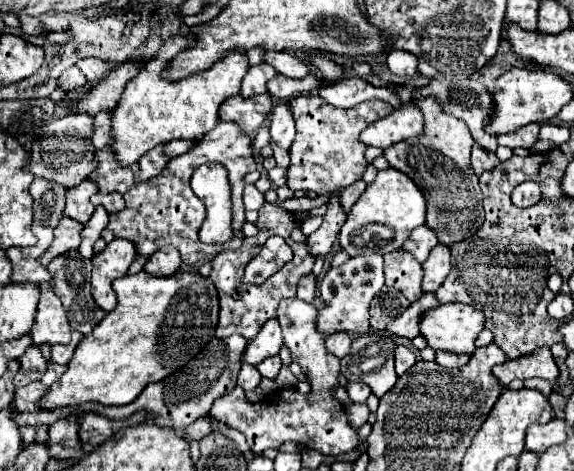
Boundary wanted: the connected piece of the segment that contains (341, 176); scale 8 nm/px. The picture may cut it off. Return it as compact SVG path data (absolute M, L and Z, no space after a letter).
M319 93L299 95L287 103L289 111L293 113L297 135L289 149L291 165L287 169L287 185L293 191L311 189L317 195L331 193L337 187L347 187L353 181L361 179L367 161L365 161L365 145L359 141L361 129L375 119L381 119L393 111L387 101L371 99L351 109L337 109L323 101Z

